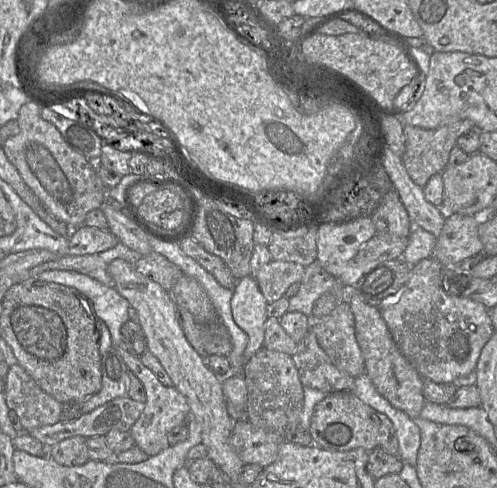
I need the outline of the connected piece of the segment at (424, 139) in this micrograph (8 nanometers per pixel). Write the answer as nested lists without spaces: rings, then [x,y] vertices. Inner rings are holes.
[[[464,119],[441,124],[434,129],[423,129],[404,124],[405,152],[402,160],[414,183],[423,188],[433,175],[442,173],[447,167],[449,154],[456,145],[458,137],[473,129],[475,129],[474,123]]]

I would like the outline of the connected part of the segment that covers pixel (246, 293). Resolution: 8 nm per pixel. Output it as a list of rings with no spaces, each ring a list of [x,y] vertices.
[[[248,275],[238,279],[230,305],[234,322],[248,337],[244,351],[245,365],[263,347],[267,320],[267,302],[255,278]]]

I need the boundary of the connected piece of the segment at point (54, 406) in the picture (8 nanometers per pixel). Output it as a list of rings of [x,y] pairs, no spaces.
[[[17,363],[3,380],[5,401],[21,422],[24,432],[60,421],[62,404],[43,391]]]

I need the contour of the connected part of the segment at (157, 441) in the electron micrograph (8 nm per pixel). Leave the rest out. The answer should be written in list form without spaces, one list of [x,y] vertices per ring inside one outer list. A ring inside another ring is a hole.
[[[123,342],[113,347],[119,352],[128,369],[140,380],[145,389],[146,401],[144,409],[132,426],[131,433],[135,445],[139,449],[145,452],[149,457],[155,456],[170,447],[167,435],[173,428],[181,425],[187,426],[187,420],[190,415],[189,405],[185,397],[176,388],[162,385],[153,372],[141,363],[139,357],[129,354]]]

